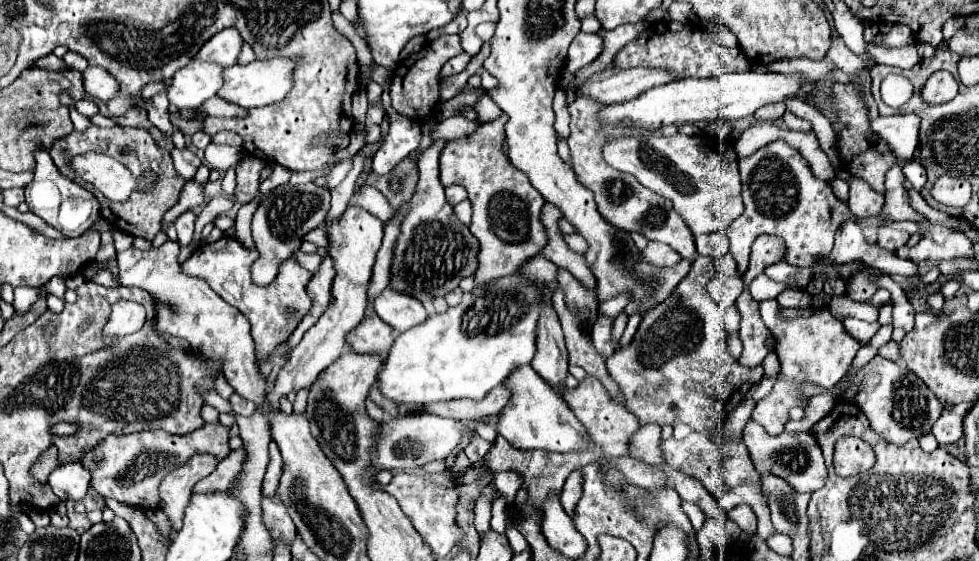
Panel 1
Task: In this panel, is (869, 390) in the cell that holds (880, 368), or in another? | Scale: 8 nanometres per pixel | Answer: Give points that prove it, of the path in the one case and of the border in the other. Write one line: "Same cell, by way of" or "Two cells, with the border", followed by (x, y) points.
Same cell, by way of (871, 376)

